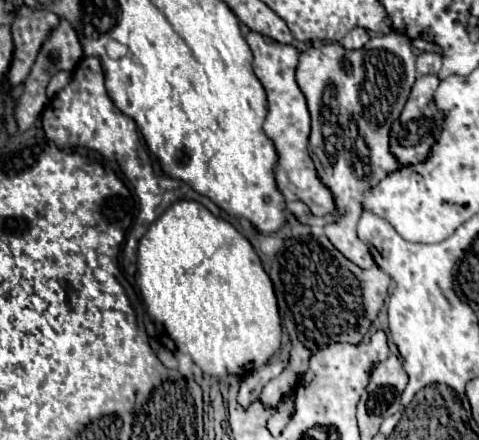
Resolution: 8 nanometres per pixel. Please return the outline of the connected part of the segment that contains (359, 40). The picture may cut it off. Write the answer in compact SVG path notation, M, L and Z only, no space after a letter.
M354 28L354 30L350 30L344 38L342 38L342 46L344 48L350 48L350 50L358 50L360 46L364 46L366 42L370 40L370 36L368 36L368 32L366 30L362 30L362 28Z

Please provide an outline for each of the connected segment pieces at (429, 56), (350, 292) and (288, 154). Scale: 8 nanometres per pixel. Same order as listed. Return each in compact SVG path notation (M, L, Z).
M422 52L416 60L416 70L418 70L420 76L422 74L438 74L440 66L442 66L442 60L434 52Z
M302 232L284 240L284 246L272 262L270 278L278 296L282 322L292 340L288 368L278 378L270 380L258 398L264 406L272 408L282 400L286 390L298 386L300 378L308 370L310 356L320 348L334 342L360 344L364 340L382 310L384 296L392 280L378 266L370 270L358 268L344 258L324 234L316 236L312 232Z
M244 30L244 36L254 54L254 72L268 94L268 116L264 122L264 132L274 142L276 152L278 152L278 162L274 166L276 186L286 198L286 202L302 200L304 204L308 204L314 216L326 216L334 210L334 198L330 190L320 182L316 168L306 152L308 134L310 134L310 114L306 108L304 94L300 92L294 80L298 50L294 46L268 42L264 36L250 30Z

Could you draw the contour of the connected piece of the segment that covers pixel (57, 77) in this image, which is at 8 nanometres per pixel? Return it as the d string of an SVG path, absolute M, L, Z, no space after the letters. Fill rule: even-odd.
M70 72L54 74L54 76L52 76L52 82L48 84L48 96L54 96L54 94L56 94L58 90L62 90L70 80L72 80L72 74L70 74Z

